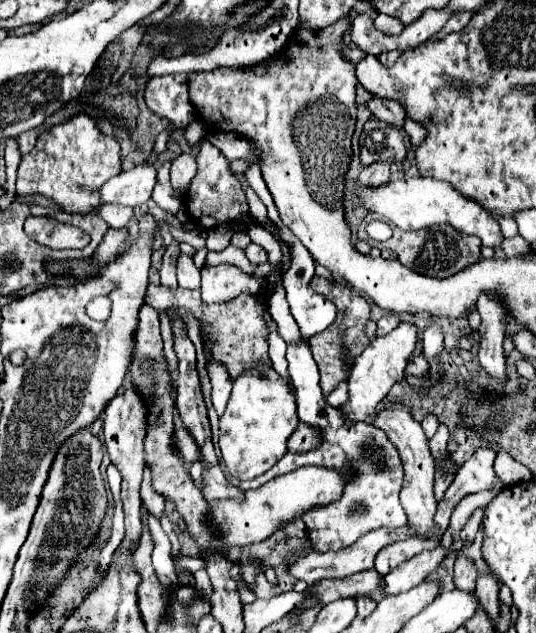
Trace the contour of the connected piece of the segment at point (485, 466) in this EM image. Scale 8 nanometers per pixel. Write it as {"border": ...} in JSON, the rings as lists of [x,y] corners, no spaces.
{"border":[[[479,446],[475,450],[475,454],[459,468],[453,484],[447,488],[443,500],[439,502],[437,508],[437,526],[441,528],[441,532],[447,530],[451,512],[455,508],[455,504],[473,492],[479,490],[499,490],[503,488],[503,484],[497,480],[495,472],[493,472],[493,448],[491,446]]]}

